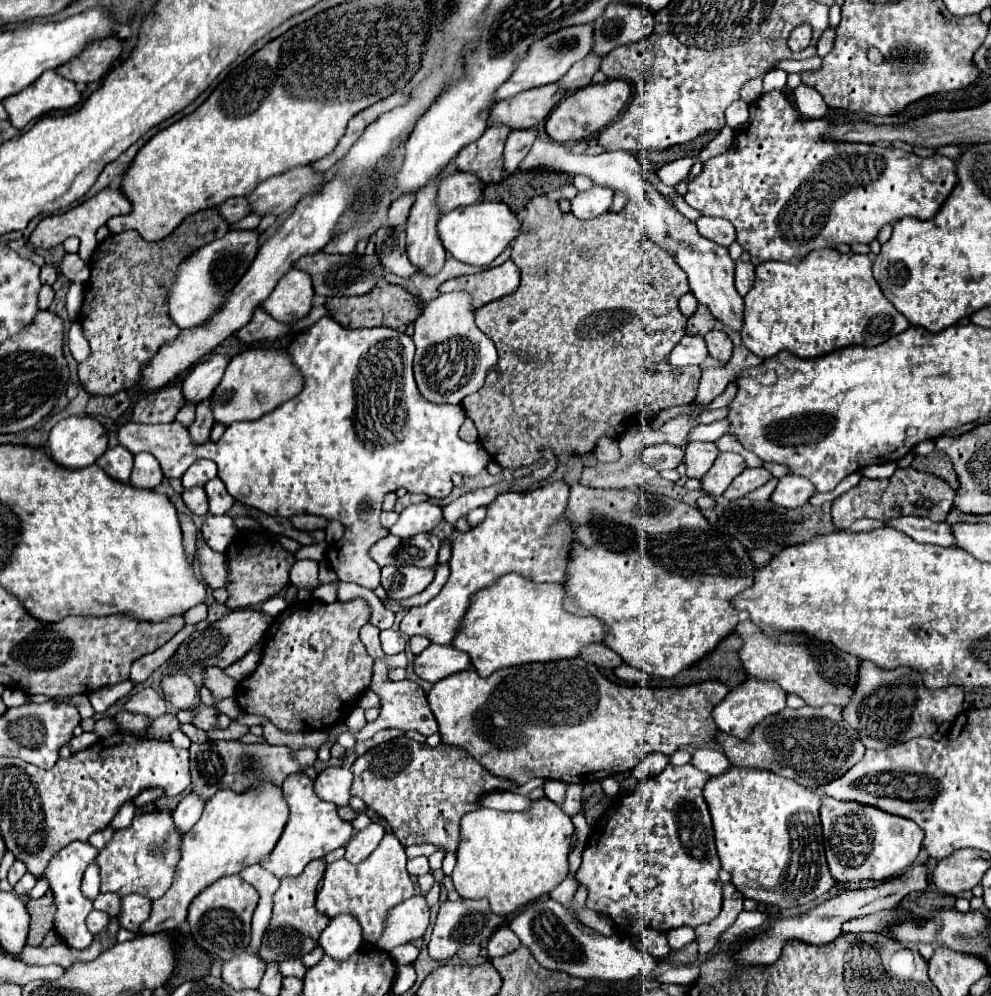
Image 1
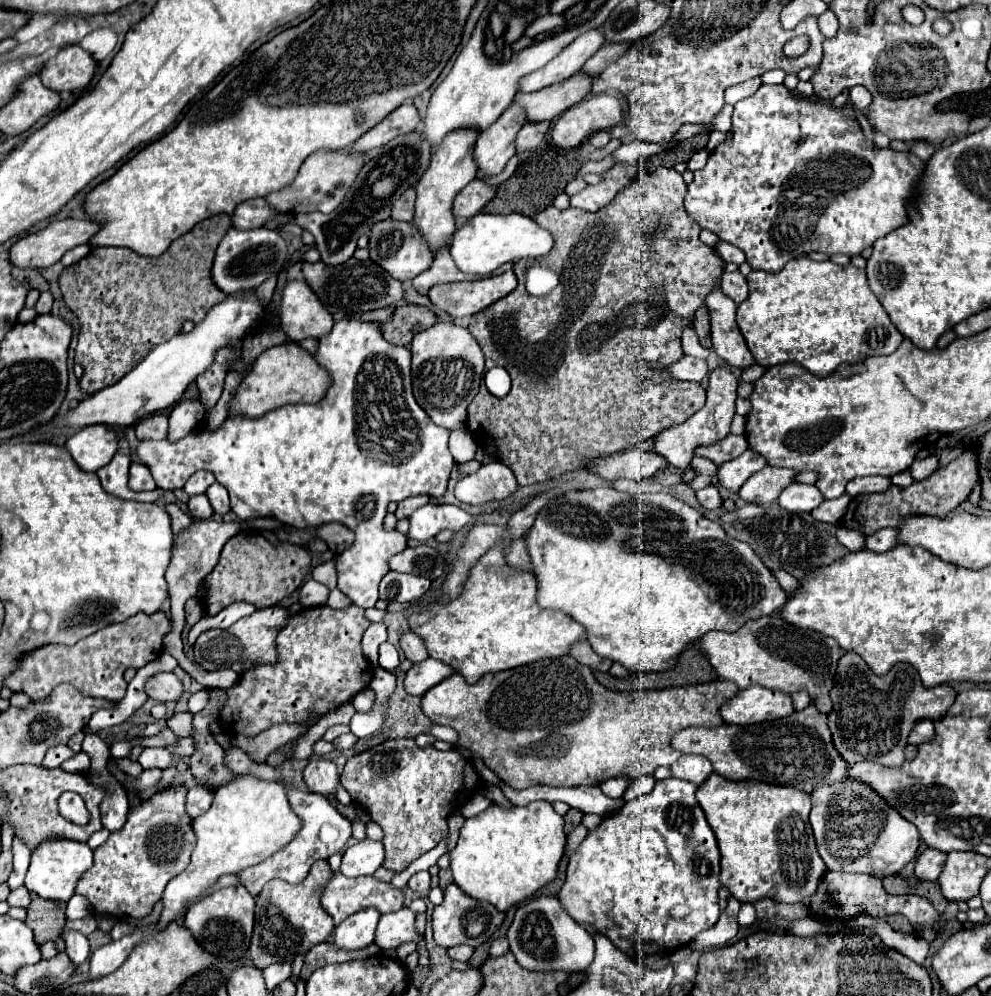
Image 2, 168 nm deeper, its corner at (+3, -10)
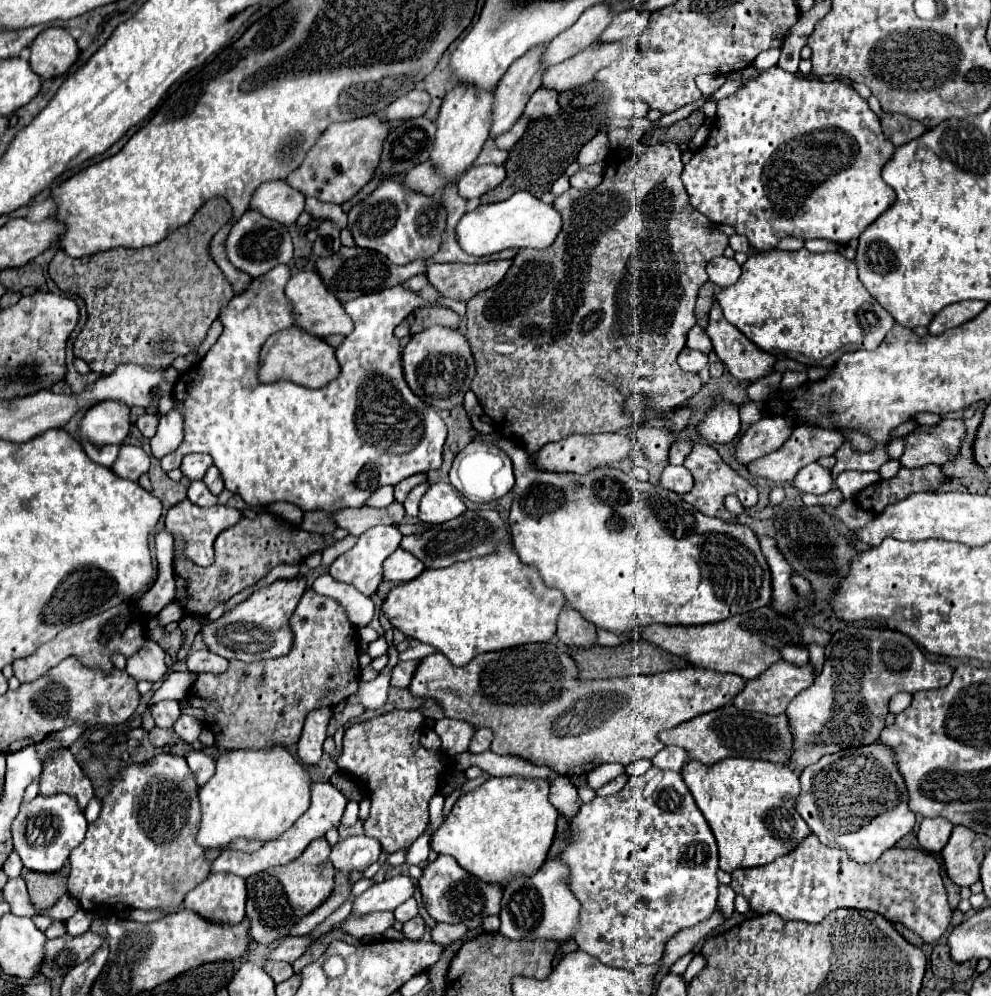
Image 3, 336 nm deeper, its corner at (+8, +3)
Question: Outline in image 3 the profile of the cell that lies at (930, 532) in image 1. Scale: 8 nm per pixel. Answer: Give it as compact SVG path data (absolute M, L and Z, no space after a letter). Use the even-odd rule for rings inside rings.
M844 500L838 508L826 508L826 512L830 512L836 518L840 518L852 532L858 532L862 526L866 526L874 518L872 512L856 508L852 500Z

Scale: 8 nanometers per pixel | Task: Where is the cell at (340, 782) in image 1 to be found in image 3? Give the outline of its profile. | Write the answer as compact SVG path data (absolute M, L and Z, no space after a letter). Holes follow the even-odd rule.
M320 708L320 710L308 714L308 718L304 722L302 736L298 740L298 756L304 764L316 766L320 762L322 744L326 738L326 726L328 726L330 718L332 718L330 708Z

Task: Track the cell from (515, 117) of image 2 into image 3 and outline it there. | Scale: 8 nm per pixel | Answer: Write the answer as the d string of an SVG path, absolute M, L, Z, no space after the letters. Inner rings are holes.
M538 46L518 58L510 66L510 70L500 80L498 88L494 90L494 106L492 106L492 126L490 138L498 138L500 134L508 132L516 120L522 116L526 102L530 96L540 88L540 78L544 74L542 60L544 46Z

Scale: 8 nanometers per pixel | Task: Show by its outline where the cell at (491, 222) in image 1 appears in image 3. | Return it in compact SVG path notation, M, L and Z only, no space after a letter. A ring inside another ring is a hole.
M516 192L504 202L478 206L466 212L456 224L456 238L460 248L472 256L490 256L506 248L548 248L562 228L560 214L542 200L534 198L530 192Z

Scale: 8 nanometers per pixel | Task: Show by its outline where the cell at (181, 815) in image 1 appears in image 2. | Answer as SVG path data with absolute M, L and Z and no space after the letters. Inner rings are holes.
M195 785L189 789L187 793L187 813L189 817L197 817L201 815L205 809L211 807L211 801L213 801L213 791L203 787L203 785Z

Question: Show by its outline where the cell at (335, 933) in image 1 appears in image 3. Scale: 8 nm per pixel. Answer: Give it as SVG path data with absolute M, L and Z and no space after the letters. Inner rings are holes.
M394 876L380 884L374 884L362 892L352 904L352 916L366 916L380 910L394 910L406 902L414 892L414 882L408 876Z

